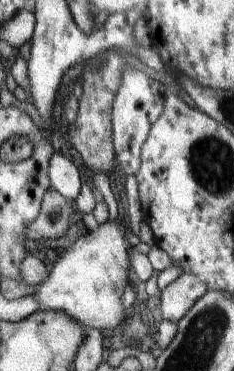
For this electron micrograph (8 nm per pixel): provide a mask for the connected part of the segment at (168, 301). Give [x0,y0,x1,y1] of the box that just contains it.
[161,274,208,323]

